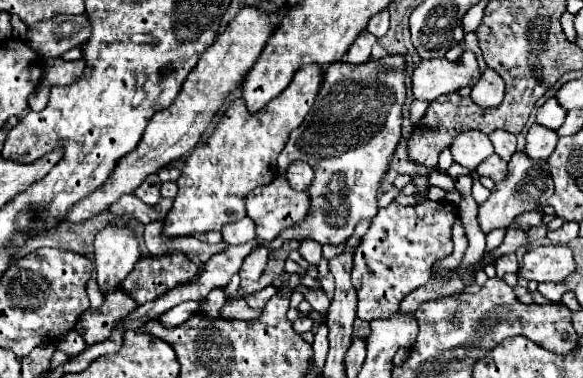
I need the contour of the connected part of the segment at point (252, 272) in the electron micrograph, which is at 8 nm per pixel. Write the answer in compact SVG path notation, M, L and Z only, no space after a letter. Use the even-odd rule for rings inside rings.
M257 245L245 259L243 259L243 265L239 269L239 277L241 279L251 279L251 281L257 281L265 269L265 263L267 263L267 257L269 257L269 249L265 245Z

